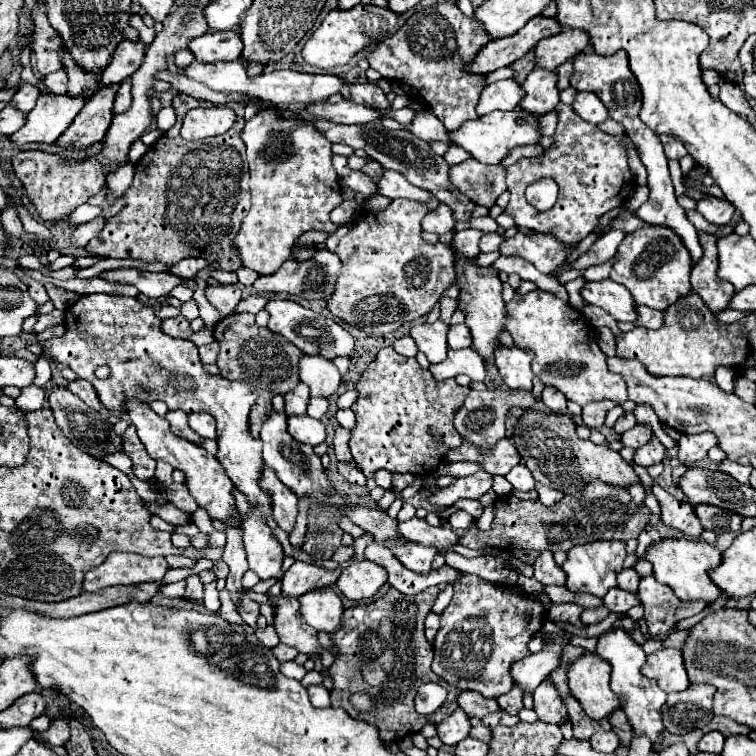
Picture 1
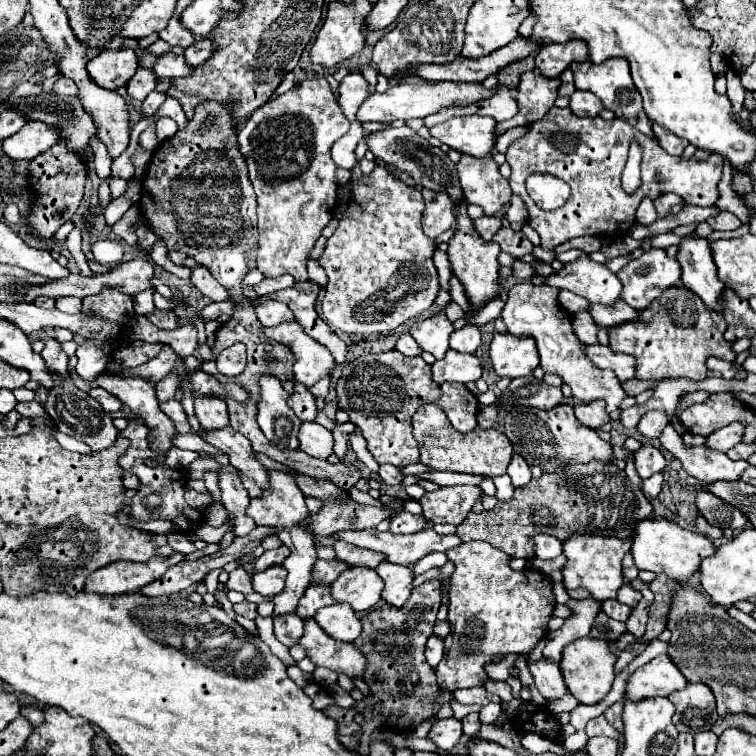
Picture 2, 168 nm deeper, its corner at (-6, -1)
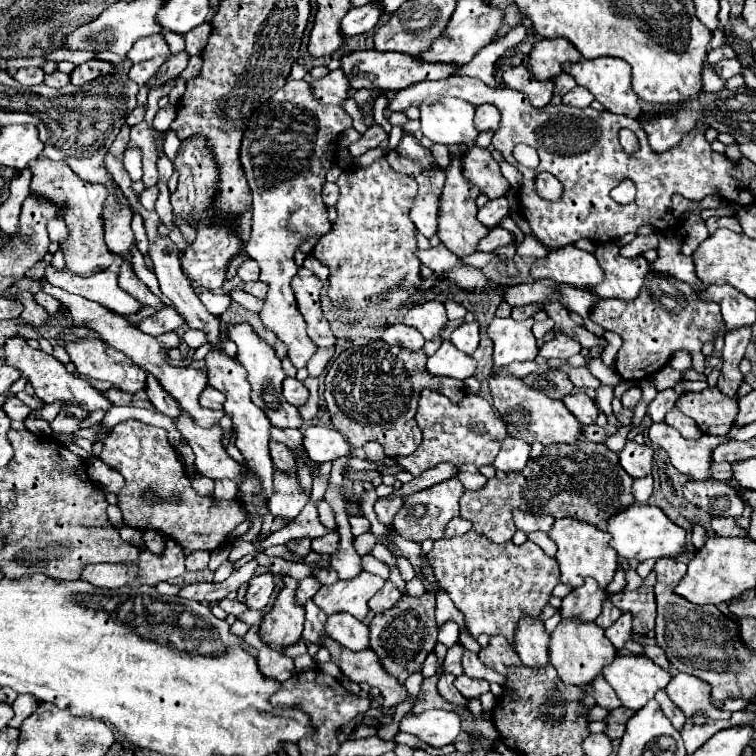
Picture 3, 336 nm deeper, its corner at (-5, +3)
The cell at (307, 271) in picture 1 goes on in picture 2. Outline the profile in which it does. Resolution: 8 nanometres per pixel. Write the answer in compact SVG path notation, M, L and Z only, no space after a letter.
M280 275L280 277L274 277L274 279L264 279L260 281L254 291L258 297L264 297L264 295L270 295L270 293L276 293L280 289L286 289L286 287L292 287L296 281L290 277L290 275Z

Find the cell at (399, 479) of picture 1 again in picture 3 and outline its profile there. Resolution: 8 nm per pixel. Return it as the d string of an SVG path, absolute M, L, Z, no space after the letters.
M367 443L367 445L363 447L363 451L365 451L367 459L373 461L373 463L383 463L385 457L387 457L387 455L383 453L383 447L381 447L379 443Z

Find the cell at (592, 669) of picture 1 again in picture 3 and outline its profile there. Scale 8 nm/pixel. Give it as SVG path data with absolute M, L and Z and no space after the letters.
M567 619L567 621L561 621L557 629L551 633L549 661L559 673L563 683L585 687L603 671L603 667L607 667L607 663L613 663L615 657L617 657L617 651L613 643L605 637L605 631L595 623L581 623L575 619Z

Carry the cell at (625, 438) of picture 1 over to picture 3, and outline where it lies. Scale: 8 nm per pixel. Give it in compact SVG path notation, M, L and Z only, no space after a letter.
M665 389L665 391L659 391L657 397L649 403L647 407L647 415L651 417L653 423L661 423L665 419L665 415L673 409L677 401L677 395L673 393L673 389Z

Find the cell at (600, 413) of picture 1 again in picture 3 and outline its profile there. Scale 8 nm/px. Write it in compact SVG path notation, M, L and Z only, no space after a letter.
M583 391L563 397L563 403L567 405L567 409L569 409L569 411L571 411L583 425L587 425L587 423L595 423L597 415L599 415L599 409L593 405L591 397L585 395Z

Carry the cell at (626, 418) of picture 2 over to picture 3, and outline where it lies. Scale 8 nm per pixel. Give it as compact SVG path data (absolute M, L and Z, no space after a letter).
M631 387L621 397L621 403L623 403L625 409L635 409L635 405L639 403L639 399L641 399L641 389L639 387Z

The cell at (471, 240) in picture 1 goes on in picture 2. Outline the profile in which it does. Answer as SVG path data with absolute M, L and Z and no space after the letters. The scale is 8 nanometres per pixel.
M504 205L496 215L482 215L482 217L478 217L478 219L474 221L474 227L476 227L476 231L480 233L482 239L490 241L492 235L502 227L502 219L506 217L506 209L508 209L508 207Z

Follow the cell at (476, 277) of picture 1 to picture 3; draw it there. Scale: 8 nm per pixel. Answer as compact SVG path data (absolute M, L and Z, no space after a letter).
M457 147L457 151L453 153L451 165L445 169L445 187L441 193L441 209L439 209L439 231L437 235L441 237L441 243L455 253L457 257L467 257L477 253L477 245L479 241L489 233L487 227L483 227L483 223L479 223L477 219L477 207L475 207L475 199L479 195L479 189L473 187L471 183L467 183L461 175L461 163L459 157L467 147Z

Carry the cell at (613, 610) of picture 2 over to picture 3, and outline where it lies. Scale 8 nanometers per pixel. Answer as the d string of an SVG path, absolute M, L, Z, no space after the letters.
M607 597L607 599L603 601L603 611L601 611L601 615L595 619L595 623L597 623L599 627L607 629L607 627L611 627L619 617L621 617L621 611L619 611L619 609L611 603L611 599Z

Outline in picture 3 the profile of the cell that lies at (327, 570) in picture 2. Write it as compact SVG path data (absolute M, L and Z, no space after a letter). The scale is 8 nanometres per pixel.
M315 575L305 577L305 579L299 583L299 591L297 591L297 599L299 599L299 603L303 605L307 599L311 599L311 597L319 591L319 587L321 587L321 583L317 581Z

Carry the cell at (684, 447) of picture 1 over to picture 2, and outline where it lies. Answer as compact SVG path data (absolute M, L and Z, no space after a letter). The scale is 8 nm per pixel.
M736 421L736 423L730 423L728 427L722 427L720 431L712 433L712 437L708 437L706 445L716 451L728 451L730 447L742 443L742 437L744 437L744 423Z

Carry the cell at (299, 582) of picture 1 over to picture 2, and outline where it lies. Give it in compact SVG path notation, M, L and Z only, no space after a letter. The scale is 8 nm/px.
M308 587L308 591L304 593L304 599L300 599L300 607L296 611L296 615L306 621L306 619L312 619L316 615L316 611L320 607L328 607L332 605L334 599L330 595L330 587Z

